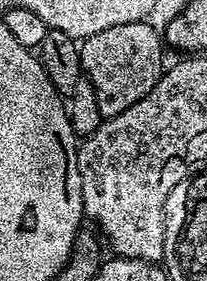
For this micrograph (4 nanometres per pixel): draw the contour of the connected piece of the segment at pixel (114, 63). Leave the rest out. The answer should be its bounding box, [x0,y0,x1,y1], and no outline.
[79,20,165,119]

